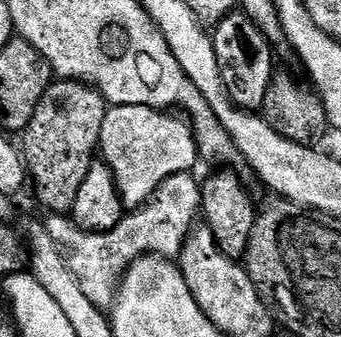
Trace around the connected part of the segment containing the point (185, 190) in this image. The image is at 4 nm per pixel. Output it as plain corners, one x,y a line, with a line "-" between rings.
181,172
168,178
149,202
143,204
141,208
131,211
122,219
120,226
116,226
116,230
111,232
85,232
84,229
79,228
75,220
66,214
50,214
54,216
45,218
44,225
48,234
57,241
65,255
68,267
79,282
79,286
83,288
84,294
91,299
97,308
101,310
113,309
123,275
141,256
153,254
174,258
183,251
191,233
194,232
199,223
197,221
198,214
200,216
203,211
203,185
199,181
194,181
192,177
190,172

